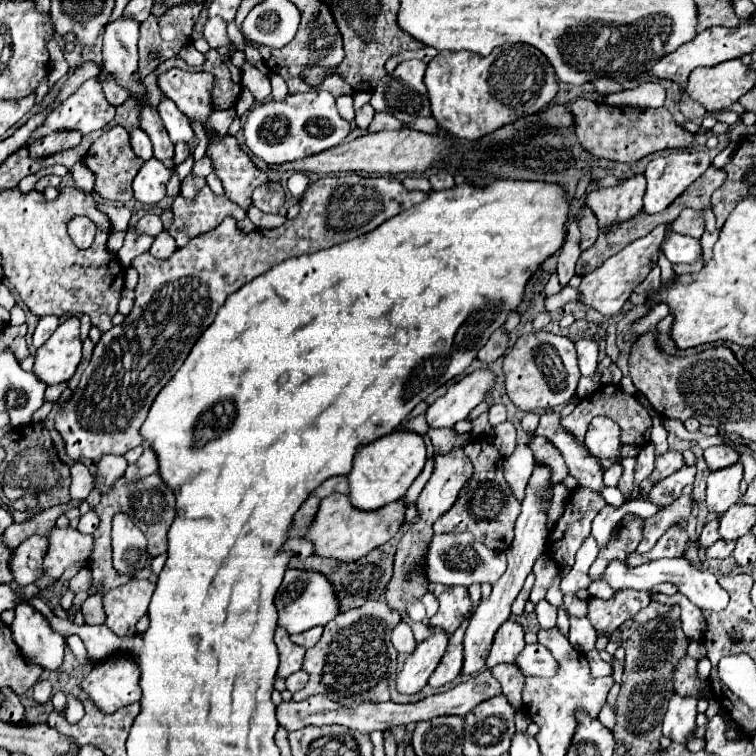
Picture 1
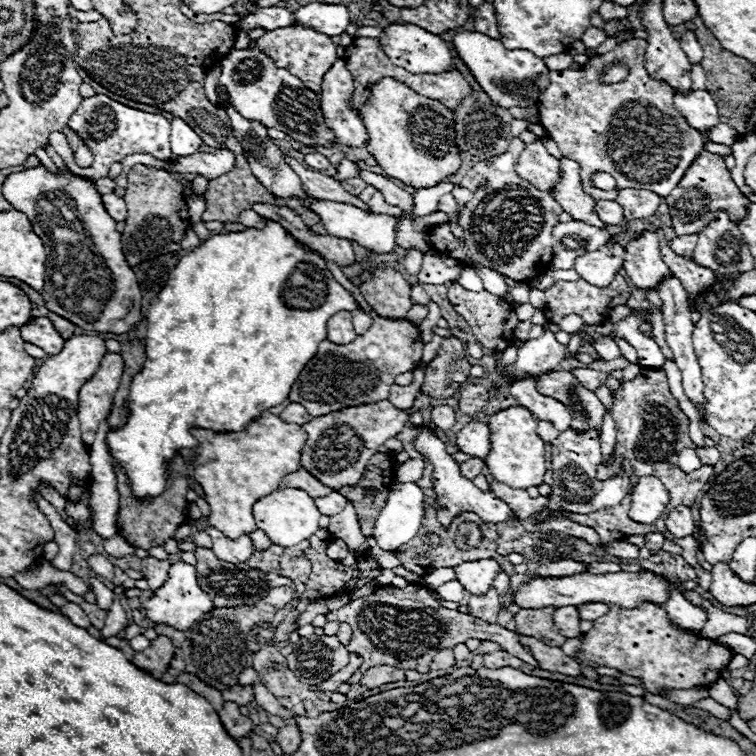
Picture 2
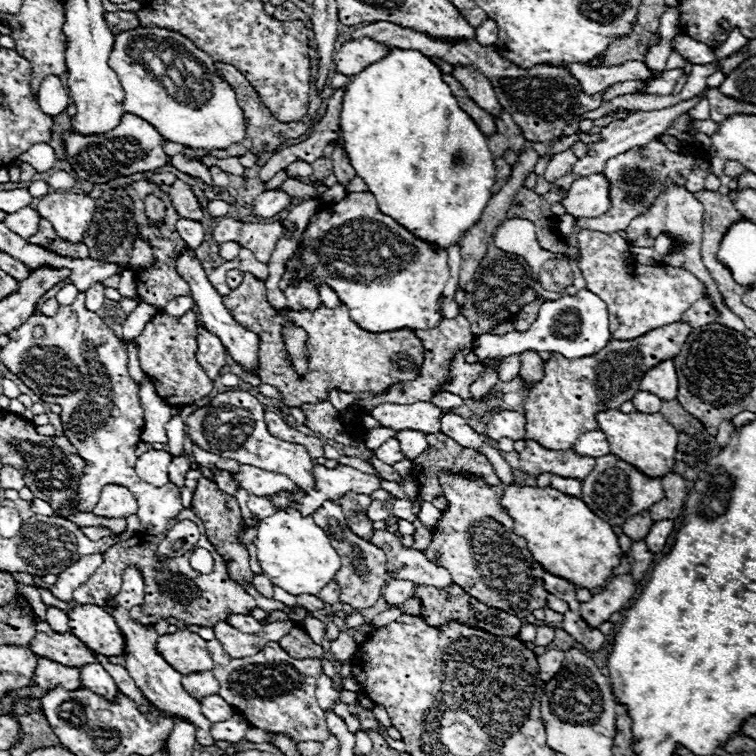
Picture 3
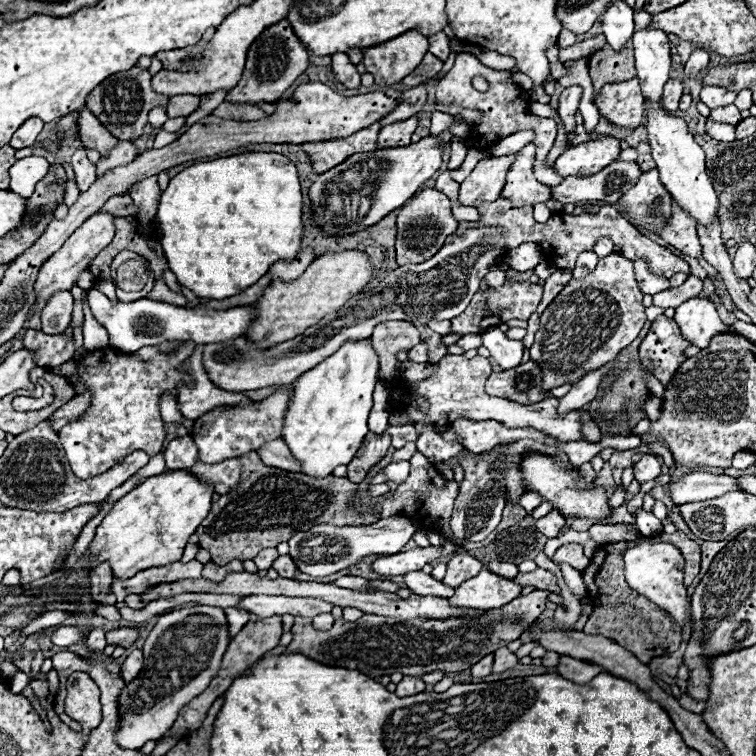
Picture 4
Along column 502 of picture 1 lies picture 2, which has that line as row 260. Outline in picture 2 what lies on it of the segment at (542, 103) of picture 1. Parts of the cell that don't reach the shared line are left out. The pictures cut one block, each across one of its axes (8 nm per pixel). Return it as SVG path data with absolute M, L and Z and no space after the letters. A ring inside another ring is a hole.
M36 166L30 170L10 174L4 182L2 194L18 212L24 212L30 218L34 232L42 238L46 250L46 266L48 266L46 284L42 292L46 308L84 330L112 332L112 334L122 334L132 330L136 322L142 318L140 286L134 270L128 266L124 258L116 222L106 214L106 208L96 188L80 176L62 174L62 172L50 174L44 170L44 166Z

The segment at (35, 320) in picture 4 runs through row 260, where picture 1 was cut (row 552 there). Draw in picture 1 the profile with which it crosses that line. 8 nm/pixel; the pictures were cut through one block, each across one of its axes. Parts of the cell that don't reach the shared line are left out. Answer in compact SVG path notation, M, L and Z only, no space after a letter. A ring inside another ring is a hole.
M54 526L48 534L48 550L44 554L44 576L58 580L62 572L76 562L86 562L92 554L94 540L88 534L78 532L76 528L58 528Z

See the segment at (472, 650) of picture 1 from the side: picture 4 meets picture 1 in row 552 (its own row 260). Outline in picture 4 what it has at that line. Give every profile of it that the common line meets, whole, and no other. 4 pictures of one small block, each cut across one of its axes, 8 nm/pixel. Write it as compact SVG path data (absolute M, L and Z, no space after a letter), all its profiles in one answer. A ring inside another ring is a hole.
M524 242L518 248L510 250L506 254L506 262L510 268L518 270L518 272L526 272L526 270L534 270L540 262L544 260L542 250L538 244L534 242Z

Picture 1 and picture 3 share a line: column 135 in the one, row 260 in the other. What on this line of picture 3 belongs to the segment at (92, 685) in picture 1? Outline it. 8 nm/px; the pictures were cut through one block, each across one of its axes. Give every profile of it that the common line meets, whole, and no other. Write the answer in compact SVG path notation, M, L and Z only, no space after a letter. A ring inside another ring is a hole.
M670 186L666 190L666 194L662 194L654 206L650 208L650 212L642 214L640 218L634 218L630 222L630 226L626 228L626 240L632 244L632 246L654 246L654 238L658 234L666 234L670 236L674 242L676 242L676 248L670 250L662 262L668 264L668 266L678 266L678 268L684 268L684 270L690 270L690 274L694 274L696 278L702 278L702 282L706 282L706 290L710 290L710 294L706 296L708 300L714 302L714 306L718 306L718 318L716 322L722 322L724 326L730 326L732 330L738 330L738 332L744 332L748 330L746 324L742 322L742 318L738 318L734 312L730 312L724 304L724 298L718 290L718 286L714 284L710 272L706 270L704 262L702 262L702 256L700 256L700 248L702 248L702 204L694 198L692 192L688 192L684 186Z

